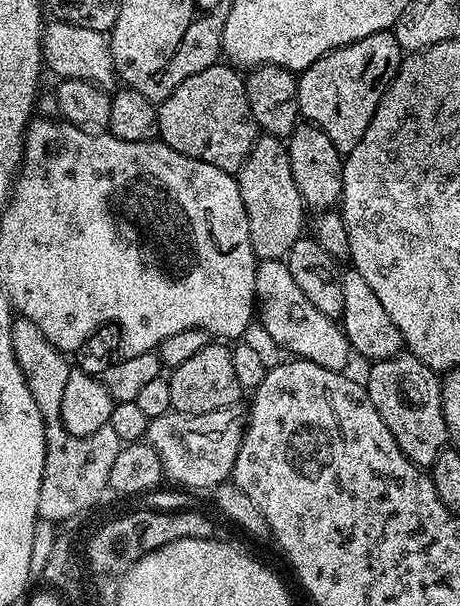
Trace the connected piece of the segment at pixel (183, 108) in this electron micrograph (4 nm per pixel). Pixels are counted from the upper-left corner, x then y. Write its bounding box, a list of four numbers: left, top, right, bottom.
[157,61,260,173]

